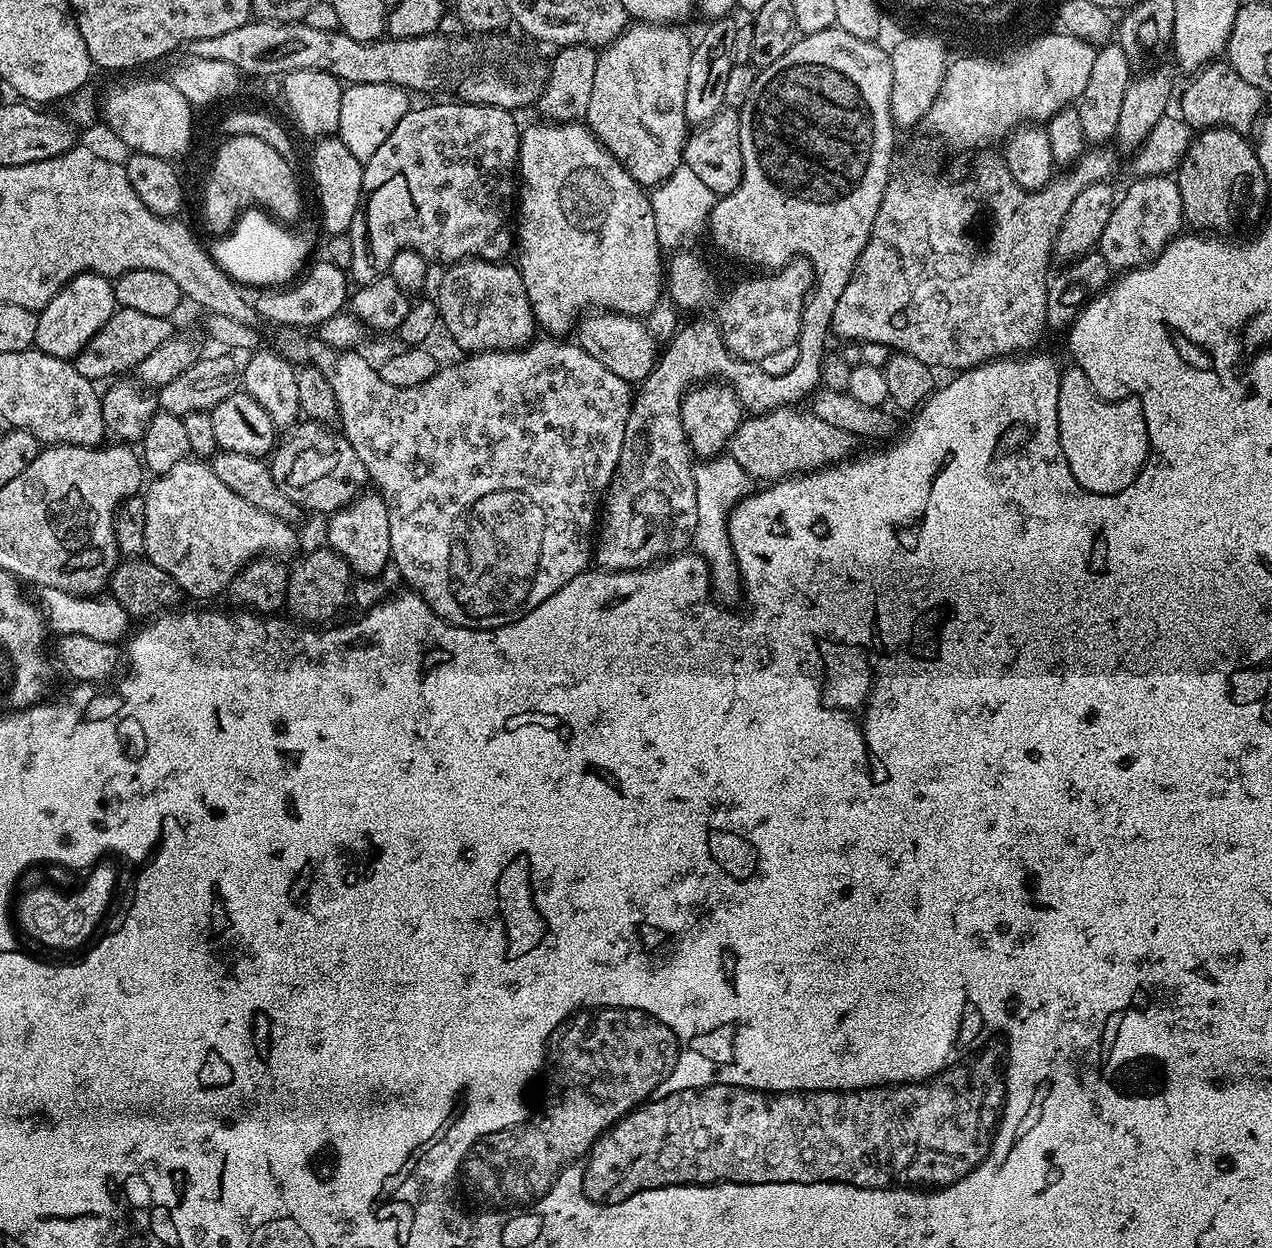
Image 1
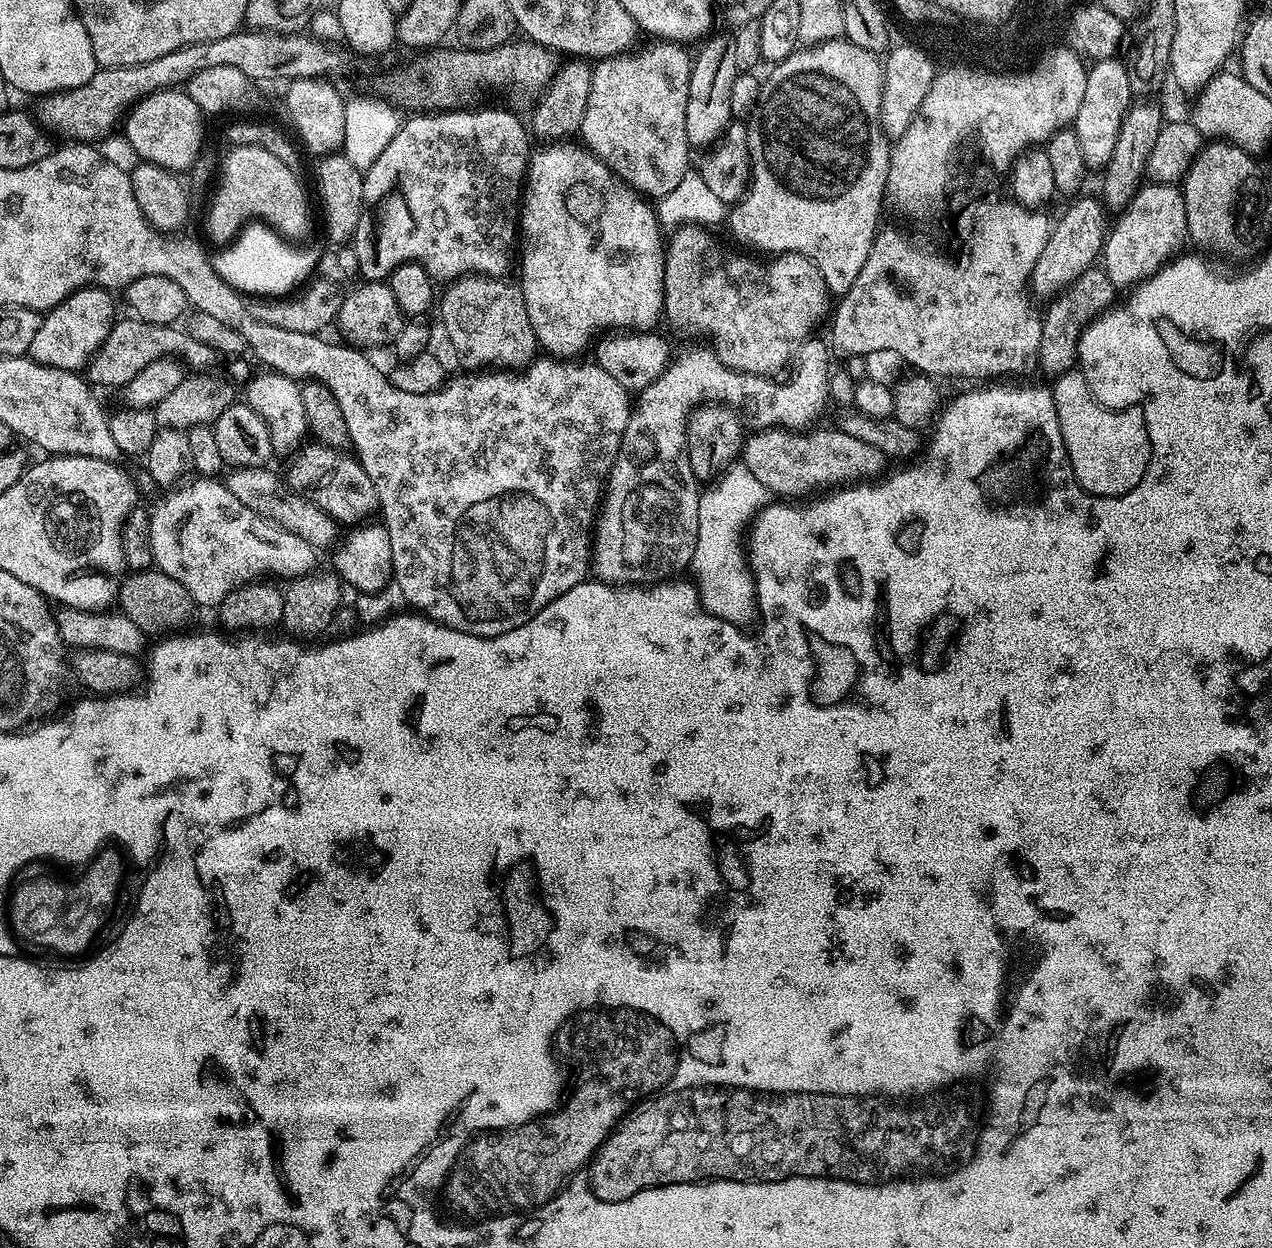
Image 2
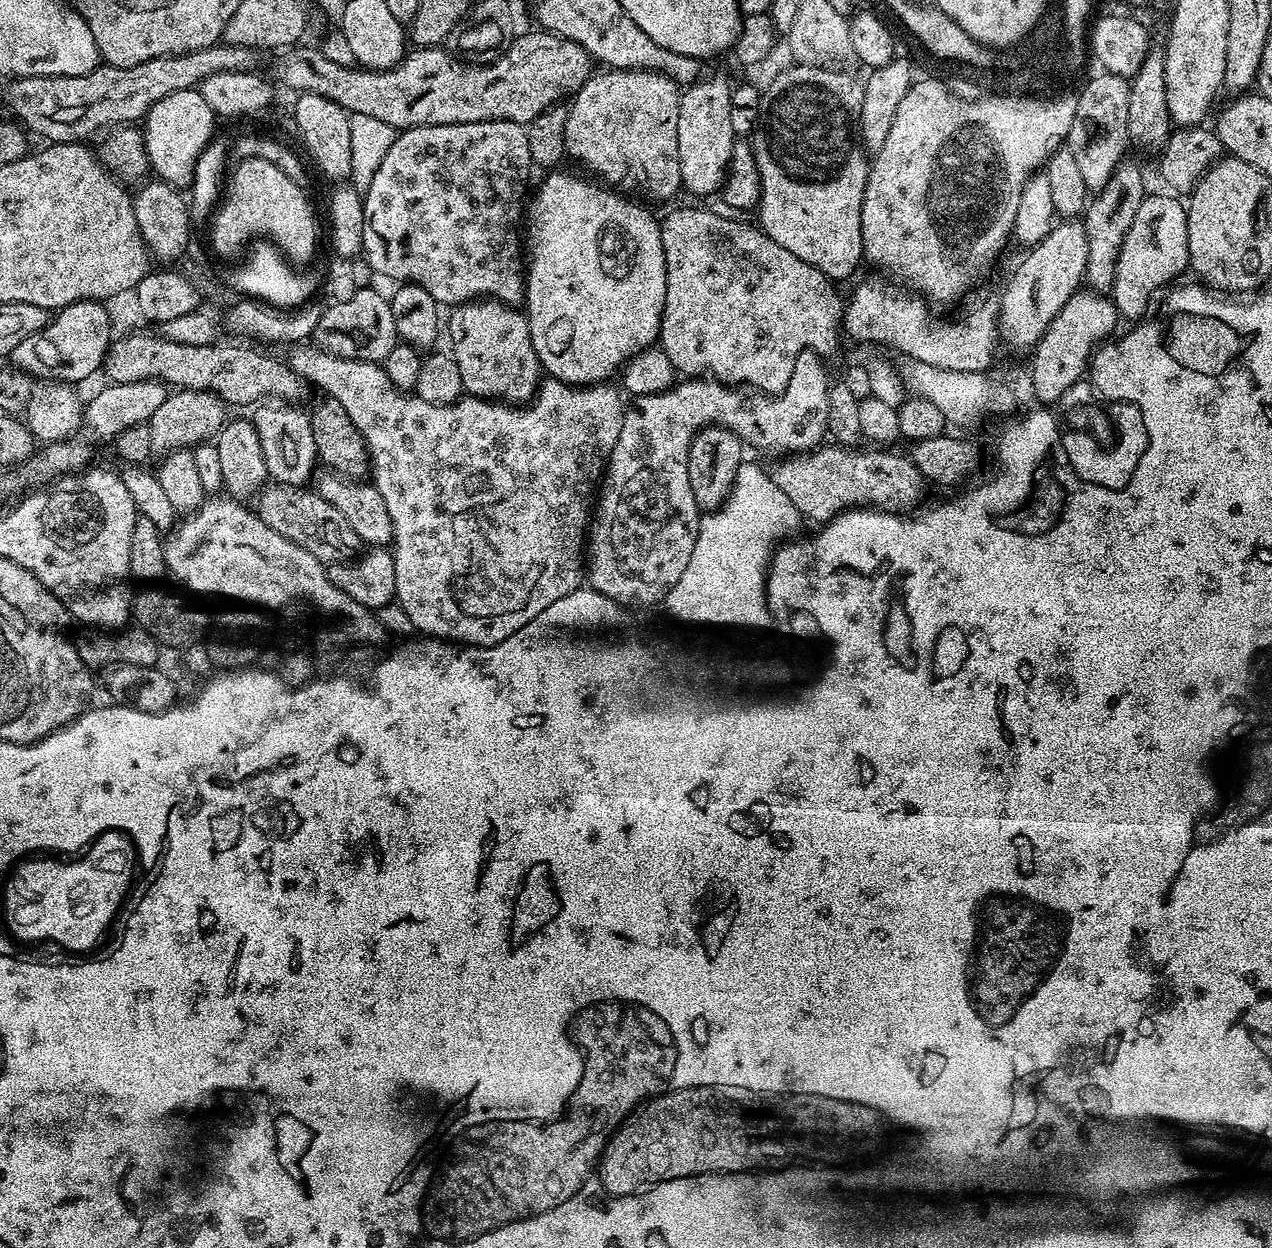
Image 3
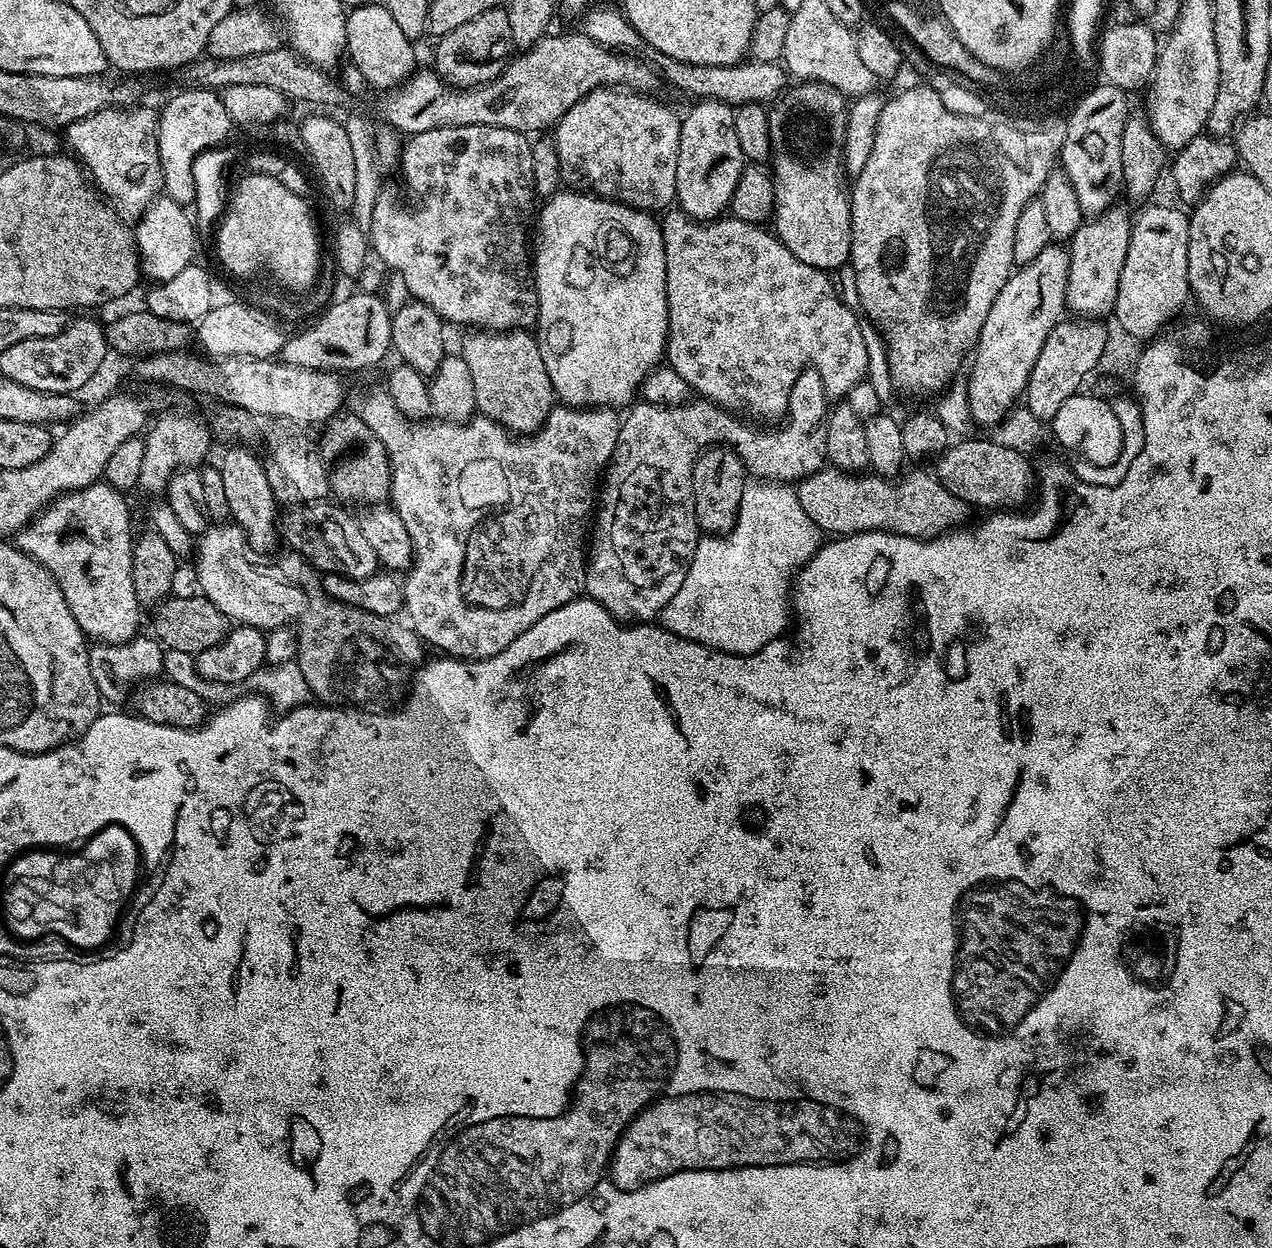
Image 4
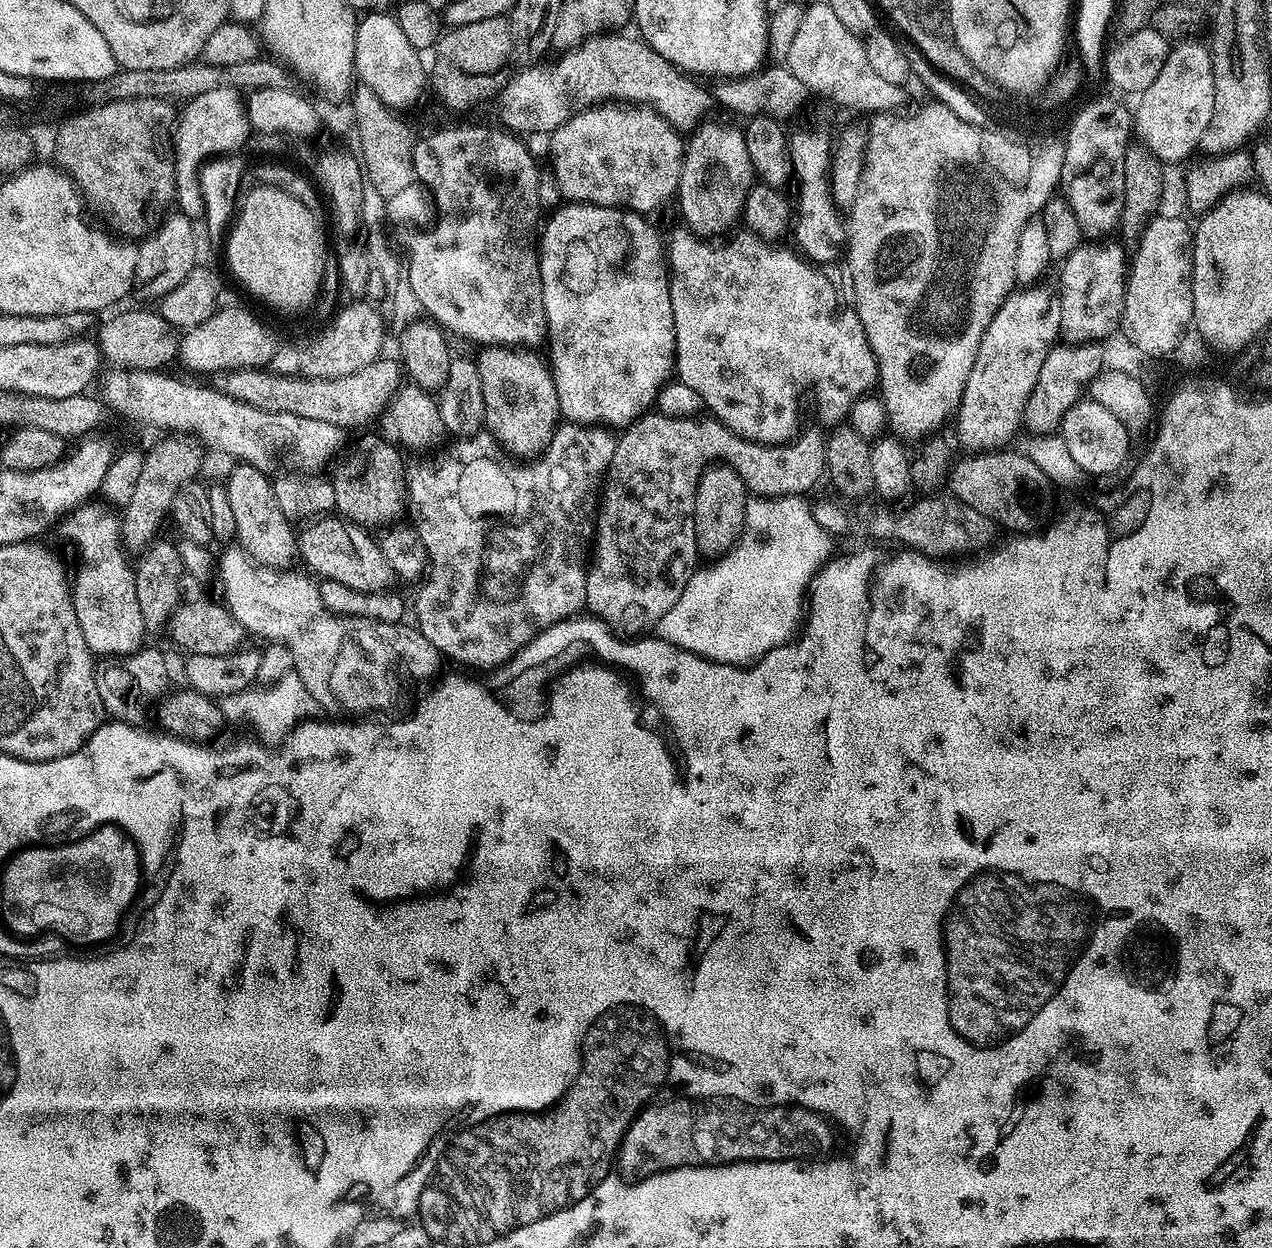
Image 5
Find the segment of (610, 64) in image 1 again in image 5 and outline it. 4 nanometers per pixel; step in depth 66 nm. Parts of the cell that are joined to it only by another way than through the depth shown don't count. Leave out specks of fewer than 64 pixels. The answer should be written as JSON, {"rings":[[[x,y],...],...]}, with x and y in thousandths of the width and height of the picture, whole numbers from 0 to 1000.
{"rings":[[[469,85],[461,87],[460,90],[454,90],[447,93],[444,99],[439,101],[433,106],[432,112],[434,112],[431,115],[431,122],[434,124],[432,140],[437,144],[439,152],[444,161],[450,163],[469,163],[477,167],[491,166],[498,170],[510,171],[509,170],[514,169],[518,163],[522,163],[528,157],[529,159],[532,156],[535,150],[535,130],[538,127],[539,113],[536,111],[535,107],[532,106],[531,103],[528,103],[513,87],[506,85]]]}

